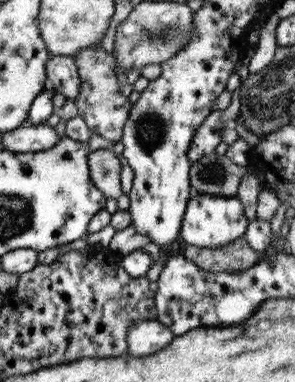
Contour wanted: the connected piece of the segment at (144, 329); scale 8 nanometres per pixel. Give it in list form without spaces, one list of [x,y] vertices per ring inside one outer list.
[[[156,320],[135,321],[128,332],[127,353],[136,357],[146,357],[164,349],[175,335],[162,322]]]

